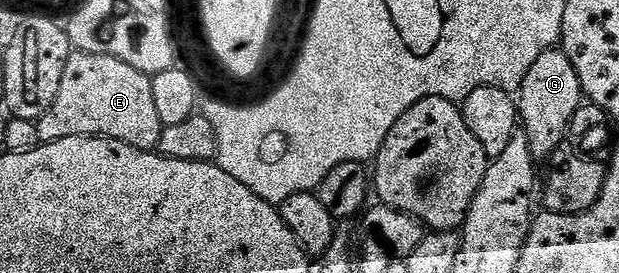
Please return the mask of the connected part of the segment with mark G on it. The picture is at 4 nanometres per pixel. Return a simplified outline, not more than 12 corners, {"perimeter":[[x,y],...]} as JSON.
{"perimeter":[[563,50],[537,57],[517,92],[536,160],[568,138],[584,99]]}

